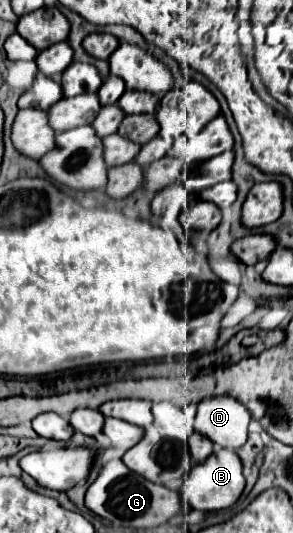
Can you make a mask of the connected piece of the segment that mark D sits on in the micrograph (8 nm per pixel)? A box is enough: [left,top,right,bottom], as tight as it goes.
[198,395,248,447]

